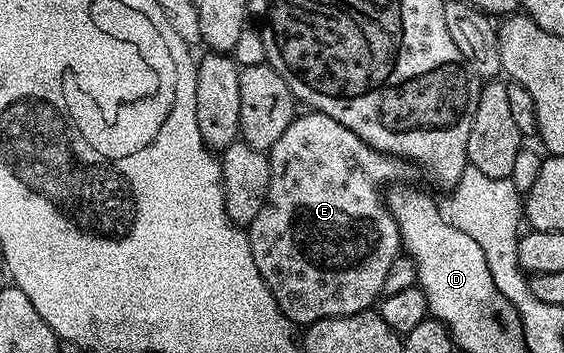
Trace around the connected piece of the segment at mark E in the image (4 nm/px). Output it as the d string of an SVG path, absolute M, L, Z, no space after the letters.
M314 110L305 114L309 115L301 113L293 118L291 125L287 125L283 137L279 137L279 141L275 141L273 148L267 152L271 165L269 192L265 198L265 203L259 209L259 217L255 217L255 221L250 223L247 228L249 244L251 245L251 257L255 257L255 269L259 269L263 281L267 281L267 289L271 289L279 309L295 325L308 325L320 319L343 317L344 315L354 315L360 311L370 310L382 296L381 289L383 280L387 277L387 269L391 269L391 265L403 251L401 230L397 227L397 220L389 211L383 193L381 197L381 186L388 179L393 179L397 175L398 160L376 151L355 133L351 133L351 129L347 129L347 125L339 125L339 121L335 121L331 117L321 115Z

